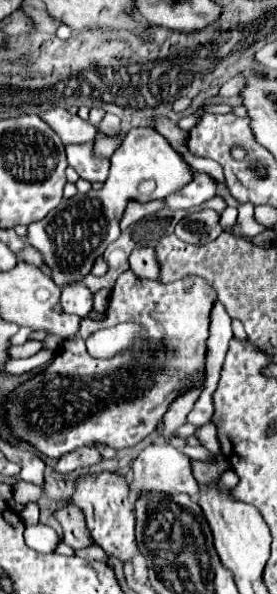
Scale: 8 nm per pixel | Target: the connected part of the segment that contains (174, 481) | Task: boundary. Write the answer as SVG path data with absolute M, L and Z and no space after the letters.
M151 444L151 446L143 448L141 454L131 464L129 490L131 490L133 502L141 494L147 494L147 492L161 492L161 494L181 494L183 492L183 494L189 494L191 498L197 498L199 484L191 474L189 458L181 450L167 446L167 444Z

